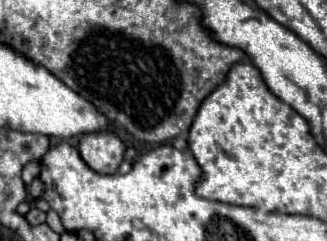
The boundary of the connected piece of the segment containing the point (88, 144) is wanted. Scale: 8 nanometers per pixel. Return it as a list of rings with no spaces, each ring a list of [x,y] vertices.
[[[112,132],[84,134],[80,140],[82,160],[98,174],[114,174],[124,158],[126,146]]]

